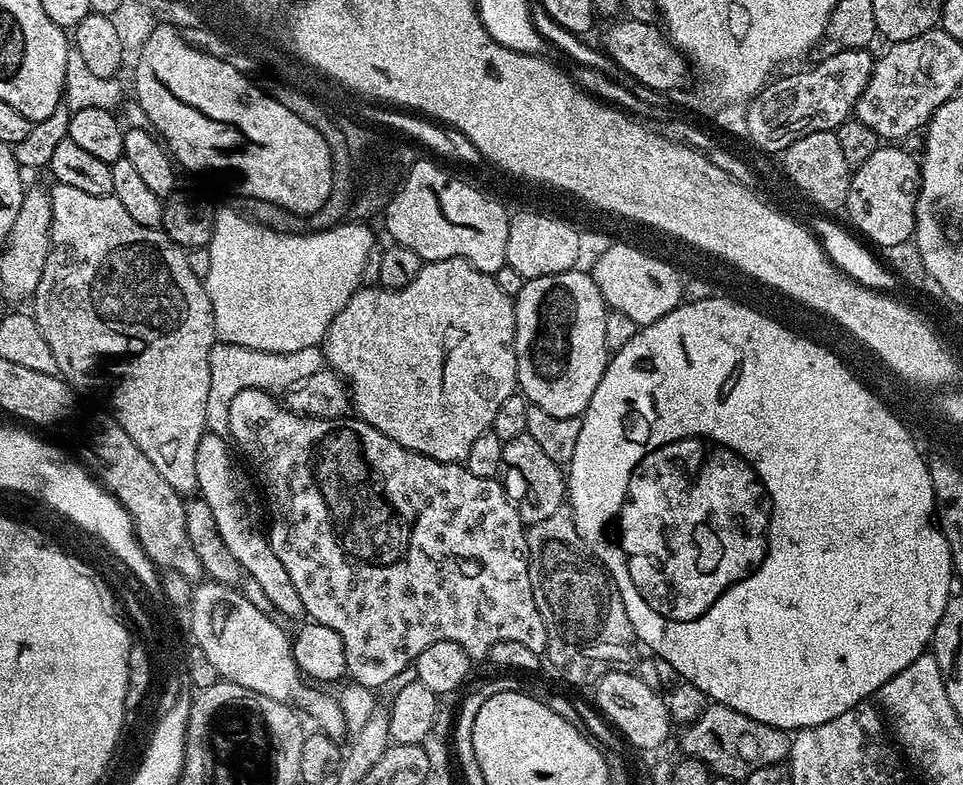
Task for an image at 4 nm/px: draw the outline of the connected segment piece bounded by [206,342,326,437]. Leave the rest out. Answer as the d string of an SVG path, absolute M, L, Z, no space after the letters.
M217 342L213 346L208 361L210 362L210 395L206 398L207 431L222 437L228 436L228 415L230 402L234 402L234 394L255 388L263 392L284 394L289 388L310 378L310 374L318 374L326 366L323 351L319 347L289 352L267 352L223 342Z

